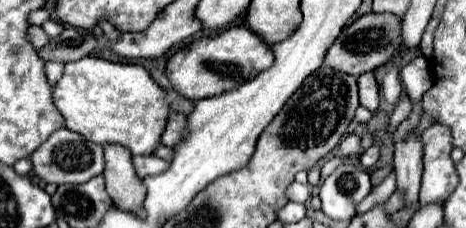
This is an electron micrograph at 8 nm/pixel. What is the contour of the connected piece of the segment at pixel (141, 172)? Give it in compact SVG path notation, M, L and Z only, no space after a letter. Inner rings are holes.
M154 155L134 157L132 161L134 161L136 173L138 173L140 179L142 179L142 177L150 177L150 175L160 175L160 173L164 173L164 171L170 167L168 161L164 161L164 159L160 159L160 157L154 157Z

